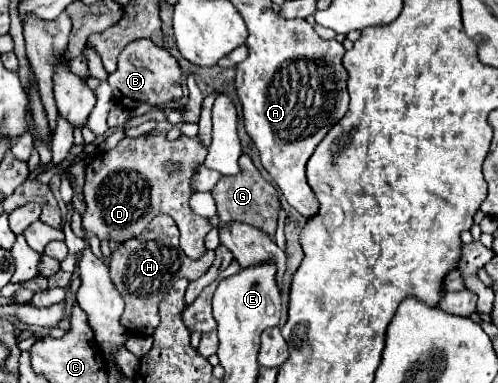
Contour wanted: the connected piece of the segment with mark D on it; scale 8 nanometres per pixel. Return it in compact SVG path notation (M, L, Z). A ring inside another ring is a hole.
M165 134L123 138L117 148L97 154L87 164L83 186L87 212L83 214L83 228L93 232L99 240L125 242L133 236L139 236L155 216L169 214L181 232L179 242L183 252L189 258L199 258L205 252L203 240L213 224L209 218L197 216L191 210L189 200L195 194L191 184L193 174L203 164L205 156L207 146L199 136L181 136L173 142L169 142ZM167 160L179 164L179 170L169 172L165 168Z

